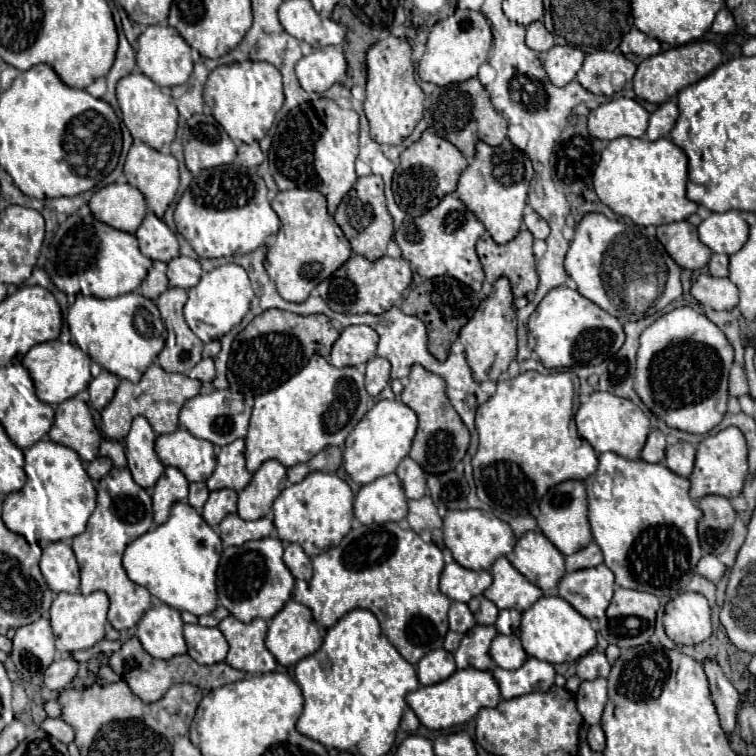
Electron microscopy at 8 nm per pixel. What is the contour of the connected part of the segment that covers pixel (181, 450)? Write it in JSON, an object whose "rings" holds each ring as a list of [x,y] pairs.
{"rings":[[[186,429],[156,437],[156,453],[168,467],[176,467],[188,481],[206,481],[216,467],[216,449],[210,441],[194,437]]]}

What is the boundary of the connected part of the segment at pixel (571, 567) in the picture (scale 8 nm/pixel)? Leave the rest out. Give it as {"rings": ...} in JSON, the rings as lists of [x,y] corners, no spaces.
{"rings":[[[590,543],[588,547],[572,553],[566,557],[566,571],[578,571],[578,569],[586,569],[586,567],[596,567],[602,563],[602,551],[596,543]]]}

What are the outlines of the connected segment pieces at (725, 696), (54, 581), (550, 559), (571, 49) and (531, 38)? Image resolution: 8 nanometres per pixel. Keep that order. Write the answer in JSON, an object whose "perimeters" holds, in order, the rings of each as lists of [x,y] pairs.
{"perimeters":[[[[704,659],[702,661],[704,671],[710,681],[712,701],[718,709],[720,725],[730,735],[736,725],[736,709],[738,709],[738,691],[732,687],[732,683],[722,673],[722,667],[716,663],[716,659]]],[[[68,541],[50,543],[42,551],[40,571],[42,571],[48,587],[54,593],[60,593],[60,591],[76,593],[78,591],[78,585],[80,585],[78,563],[76,563],[74,551]]],[[[538,529],[524,533],[516,541],[508,561],[544,593],[554,593],[556,583],[566,573],[564,555]]],[[[554,45],[546,55],[546,75],[556,87],[568,85],[584,63],[582,49],[574,45]]],[[[534,21],[526,27],[526,45],[534,51],[548,51],[554,45],[552,33],[544,27],[542,21]]]]}

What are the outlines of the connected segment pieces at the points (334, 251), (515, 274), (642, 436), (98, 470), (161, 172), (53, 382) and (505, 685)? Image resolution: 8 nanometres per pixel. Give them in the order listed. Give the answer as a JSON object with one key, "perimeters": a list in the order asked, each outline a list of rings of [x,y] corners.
{"perimeters":[[[[314,189],[280,191],[272,201],[272,209],[280,217],[282,225],[276,235],[276,243],[268,247],[266,271],[284,301],[302,303],[320,281],[328,279],[344,261],[348,261],[352,253],[350,243],[328,215],[326,197]]],[[[520,231],[506,245],[494,243],[494,239],[488,233],[484,233],[476,243],[476,253],[478,253],[480,263],[484,267],[486,281],[496,283],[500,277],[506,277],[506,279],[510,279],[514,297],[524,297],[528,293],[534,293],[536,287],[538,287],[538,277],[536,277],[536,261],[534,261],[534,255],[532,255],[532,241],[534,241],[534,237],[532,237],[530,231]]],[[[594,391],[590,399],[580,405],[574,419],[578,425],[578,435],[588,439],[590,445],[596,449],[596,453],[612,451],[626,459],[640,457],[640,451],[650,431],[650,421],[642,409],[638,409],[632,401],[626,401],[624,397],[618,397],[614,393],[602,393],[602,391]]],[[[96,457],[94,461],[86,463],[86,471],[92,479],[102,479],[110,471],[110,467],[112,467],[112,463],[106,457]]],[[[133,139],[132,147],[130,147],[126,163],[124,163],[124,175],[126,175],[128,183],[136,185],[140,189],[140,193],[146,197],[148,207],[160,219],[162,219],[164,211],[168,209],[168,205],[172,203],[172,199],[178,191],[178,161],[174,155],[169,155],[169,148],[170,145],[164,151],[156,151],[152,147],[148,147],[146,143]]],[[[58,339],[34,345],[22,361],[22,365],[28,369],[34,381],[38,399],[46,401],[48,405],[58,405],[70,397],[76,397],[82,389],[86,389],[86,385],[92,381],[90,363],[92,363],[90,357],[82,349],[78,349],[78,345],[62,343]]],[[[530,657],[516,671],[506,671],[506,669],[496,667],[492,673],[500,685],[504,699],[534,693],[534,691],[546,691],[554,685],[554,675],[556,675],[550,663],[538,661],[534,657]]]]}

